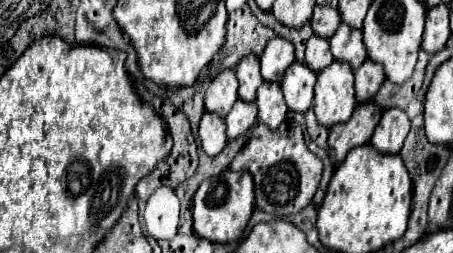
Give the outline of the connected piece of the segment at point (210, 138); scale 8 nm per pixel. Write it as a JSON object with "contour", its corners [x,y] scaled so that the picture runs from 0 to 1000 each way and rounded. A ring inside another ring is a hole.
{"contour":[[[455,439],[455,447],[446,455],[446,478],[442,478],[437,542],[442,542],[446,589],[450,589],[455,613],[464,613],[464,621],[481,613],[481,605],[499,581],[499,565],[503,565],[494,470],[481,462],[477,447]]]}

